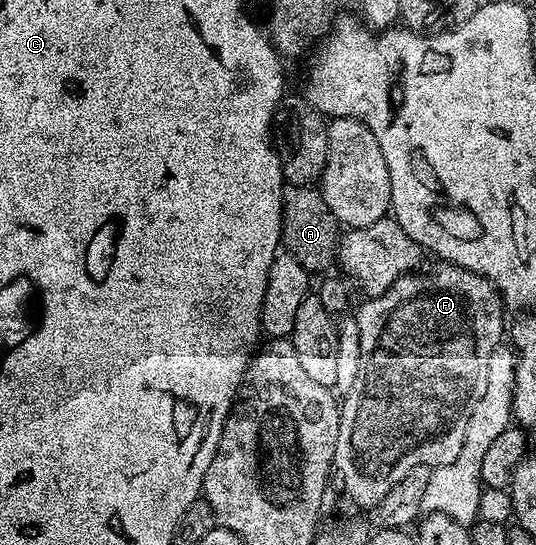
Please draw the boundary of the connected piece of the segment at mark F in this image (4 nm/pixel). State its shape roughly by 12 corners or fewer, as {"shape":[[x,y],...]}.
{"shape":[[402,275],[354,314],[335,481],[360,506],[458,460],[496,287]]}

